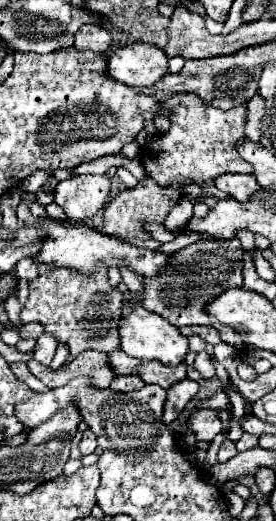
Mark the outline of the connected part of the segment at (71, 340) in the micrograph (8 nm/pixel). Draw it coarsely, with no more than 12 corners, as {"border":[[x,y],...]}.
{"border":[[39,264],[21,324],[69,348],[119,348],[123,292],[95,272]]}

